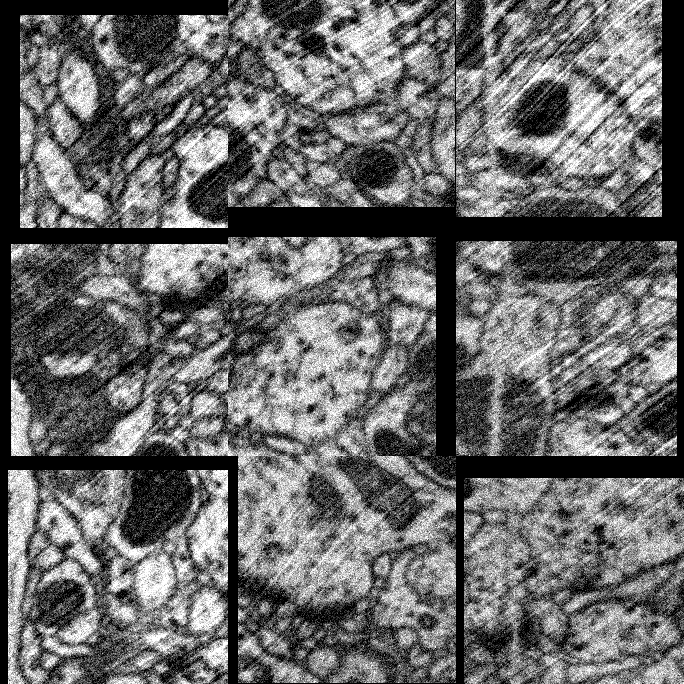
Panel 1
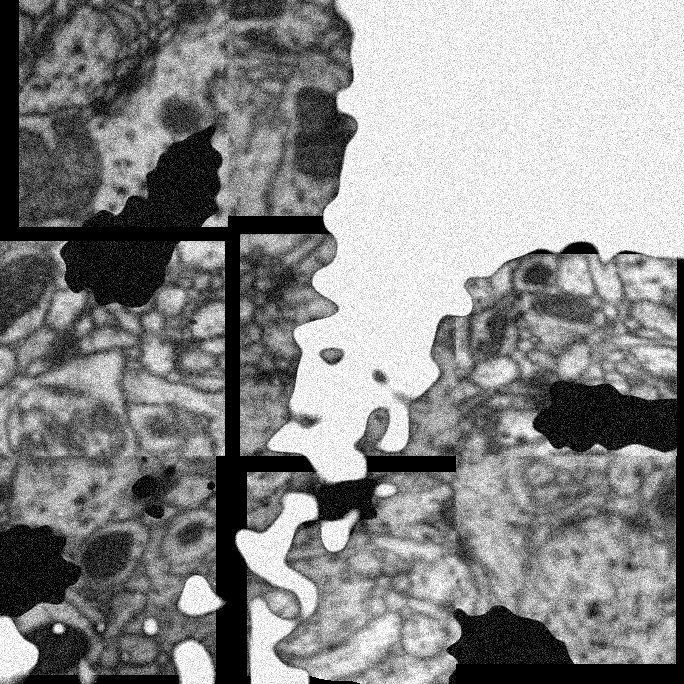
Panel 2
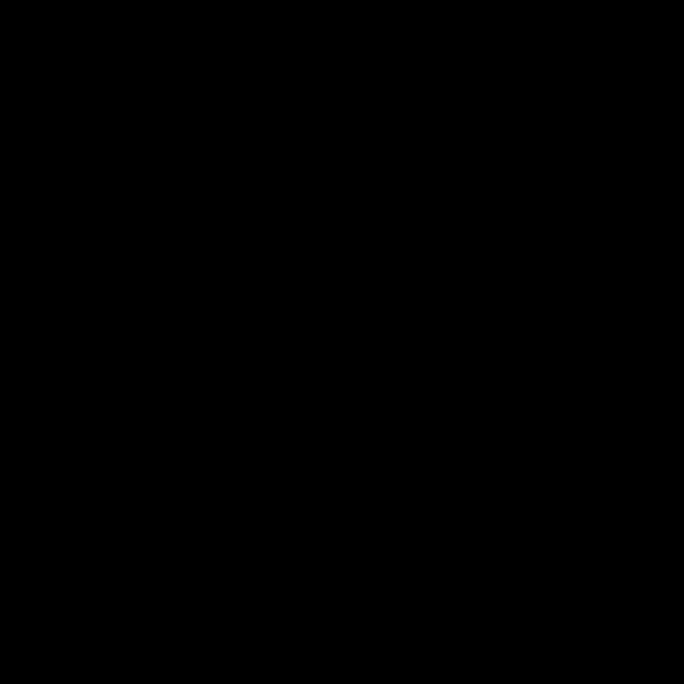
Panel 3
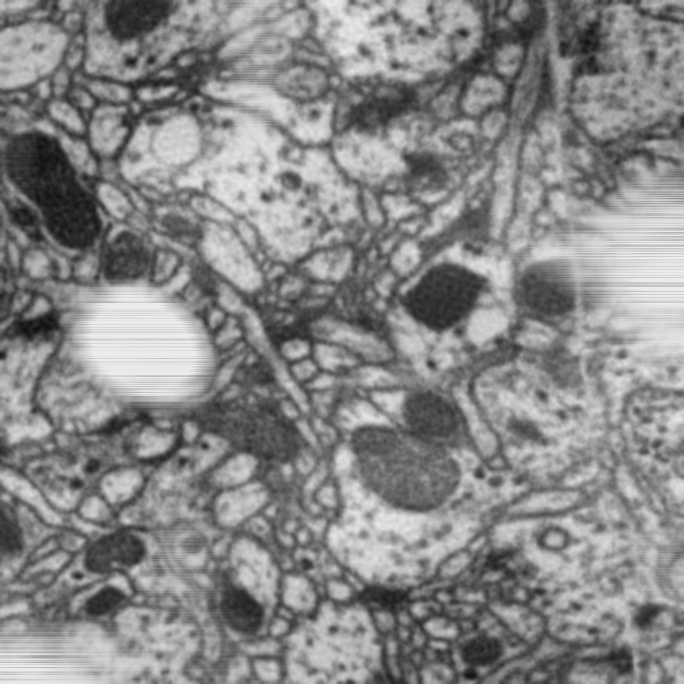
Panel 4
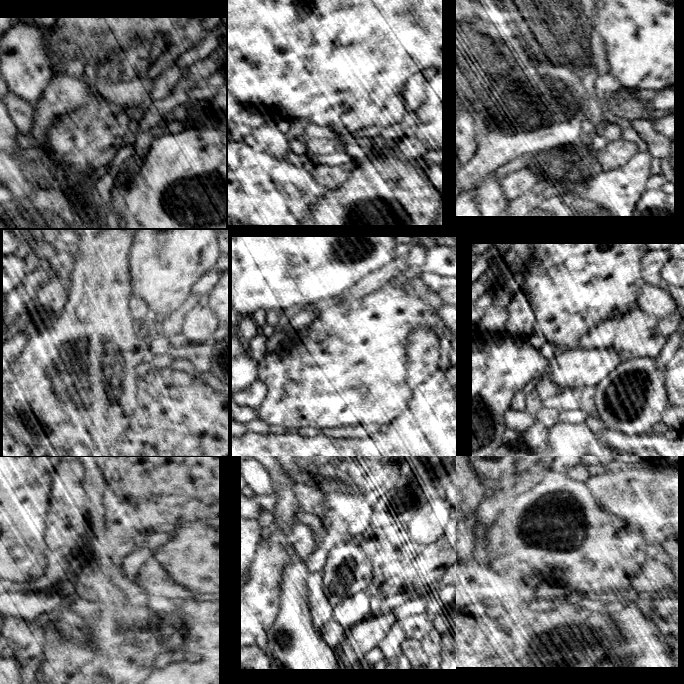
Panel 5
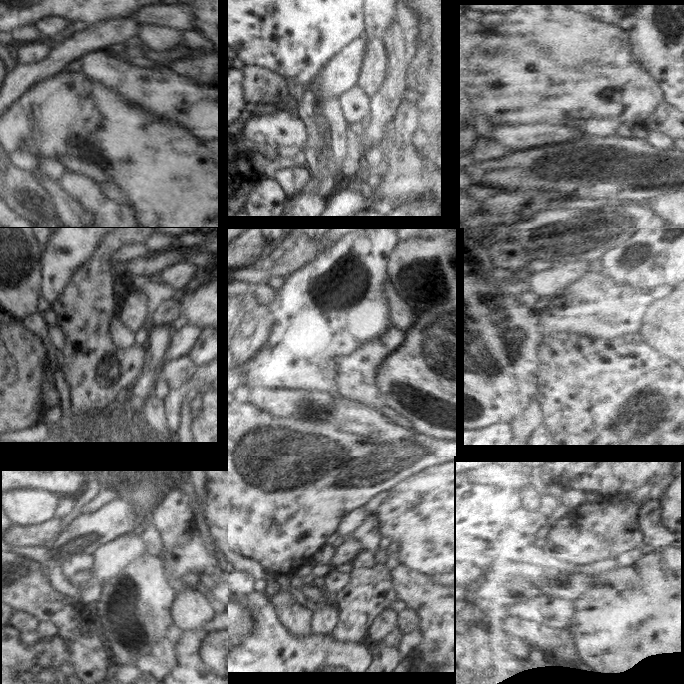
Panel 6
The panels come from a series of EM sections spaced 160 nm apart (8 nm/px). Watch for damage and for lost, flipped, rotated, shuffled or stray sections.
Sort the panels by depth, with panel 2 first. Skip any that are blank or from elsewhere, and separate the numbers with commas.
2, 5, 1, 6, 4

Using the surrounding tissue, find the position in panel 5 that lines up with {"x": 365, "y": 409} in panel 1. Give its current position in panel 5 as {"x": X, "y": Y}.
{"x": 447, "y": 383}

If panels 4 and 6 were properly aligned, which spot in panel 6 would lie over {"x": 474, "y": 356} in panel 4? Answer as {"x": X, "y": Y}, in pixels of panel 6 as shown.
{"x": 369, "y": 344}

